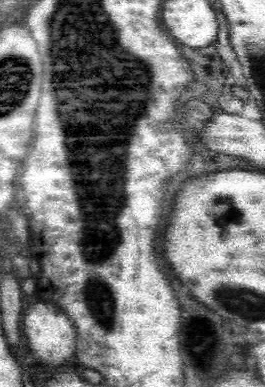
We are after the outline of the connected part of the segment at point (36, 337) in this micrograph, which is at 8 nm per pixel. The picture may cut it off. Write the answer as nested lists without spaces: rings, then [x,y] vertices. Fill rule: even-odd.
[[[52,303],[24,306],[22,330],[28,336],[34,358],[52,366],[64,366],[76,352],[76,328],[72,319],[61,314]]]

